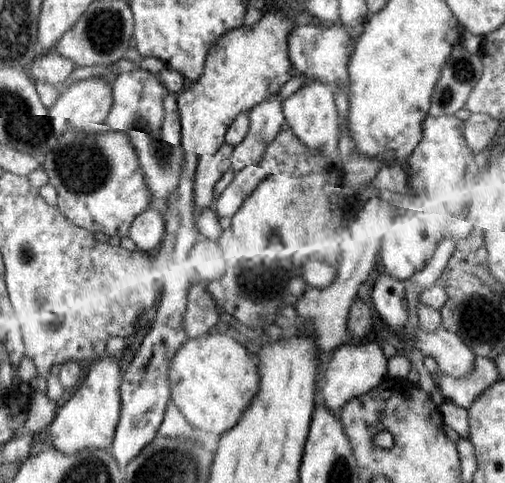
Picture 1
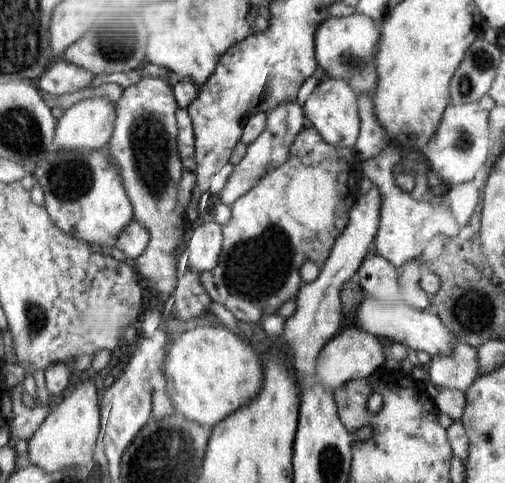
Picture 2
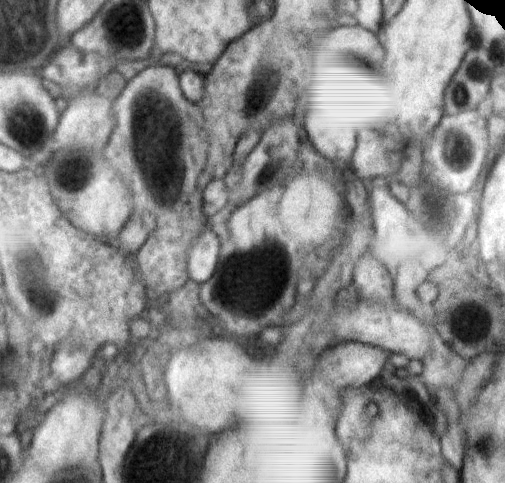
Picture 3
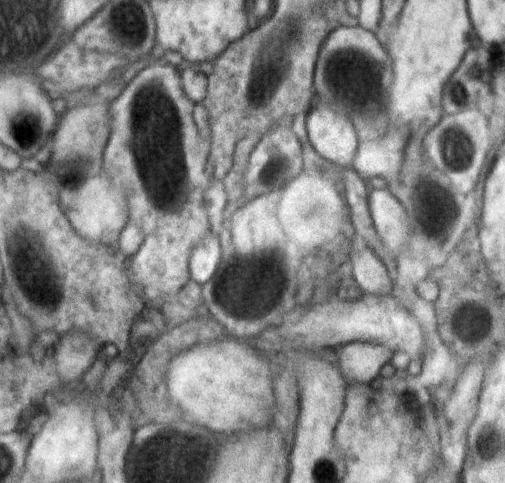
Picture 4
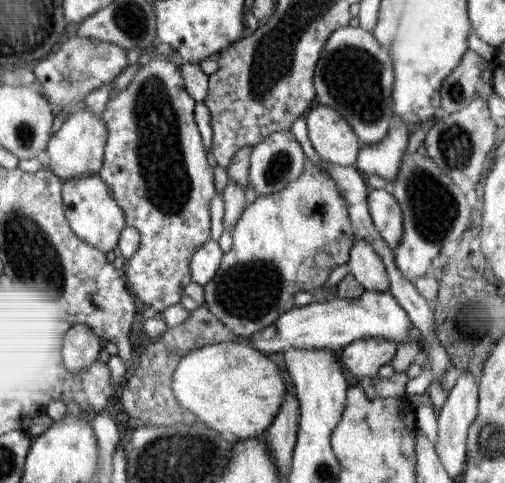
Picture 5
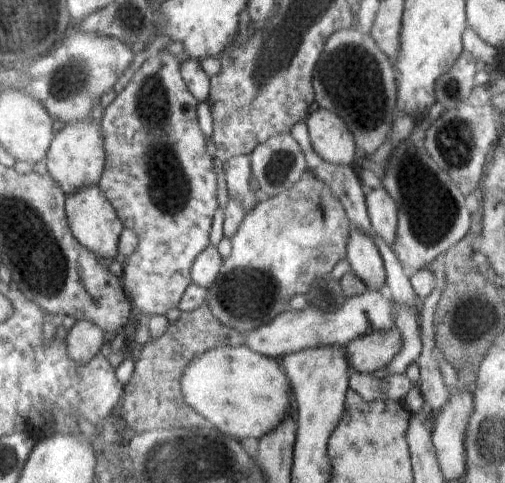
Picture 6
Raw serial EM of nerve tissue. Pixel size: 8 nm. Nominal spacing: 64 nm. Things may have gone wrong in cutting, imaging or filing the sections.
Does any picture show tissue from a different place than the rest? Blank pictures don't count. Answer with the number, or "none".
none

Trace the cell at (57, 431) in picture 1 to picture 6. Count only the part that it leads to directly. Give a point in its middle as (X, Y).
(61, 466)

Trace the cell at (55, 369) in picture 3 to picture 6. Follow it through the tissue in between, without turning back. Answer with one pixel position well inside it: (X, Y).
(85, 340)

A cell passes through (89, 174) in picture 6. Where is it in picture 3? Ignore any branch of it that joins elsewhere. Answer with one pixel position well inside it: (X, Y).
(88, 123)

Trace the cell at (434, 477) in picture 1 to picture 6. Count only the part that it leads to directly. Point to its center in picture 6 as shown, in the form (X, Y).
(371, 465)

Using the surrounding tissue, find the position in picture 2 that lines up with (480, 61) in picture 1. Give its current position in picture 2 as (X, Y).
(499, 51)

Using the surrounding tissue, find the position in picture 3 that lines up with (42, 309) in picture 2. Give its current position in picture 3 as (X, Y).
(47, 299)

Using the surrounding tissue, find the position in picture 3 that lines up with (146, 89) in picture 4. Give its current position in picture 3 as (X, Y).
(146, 89)

